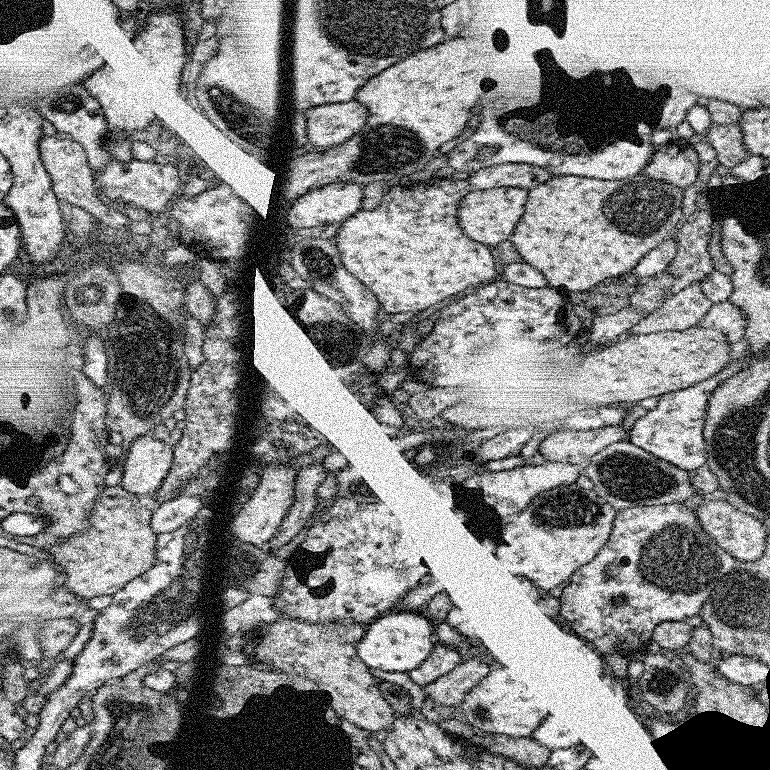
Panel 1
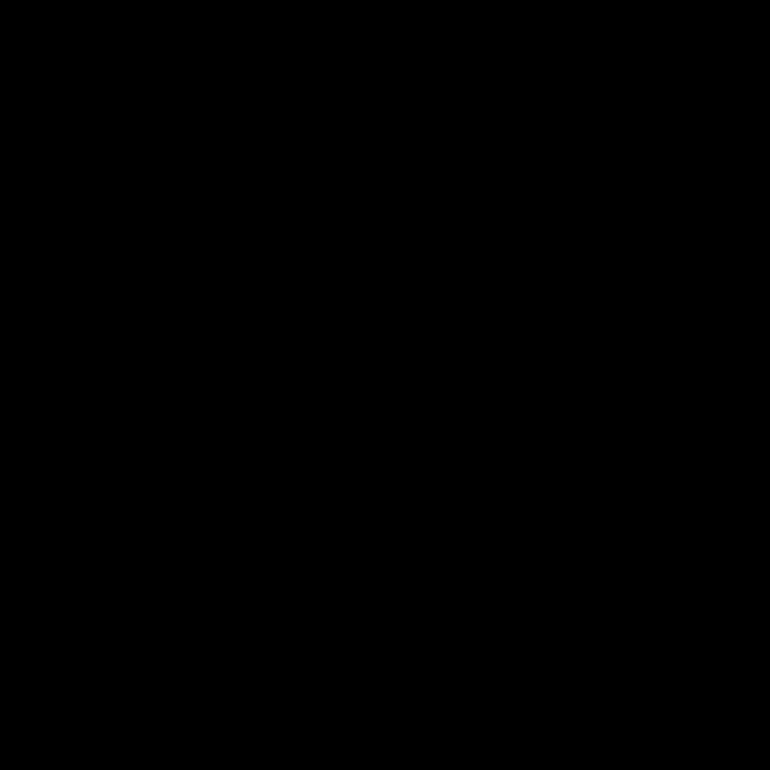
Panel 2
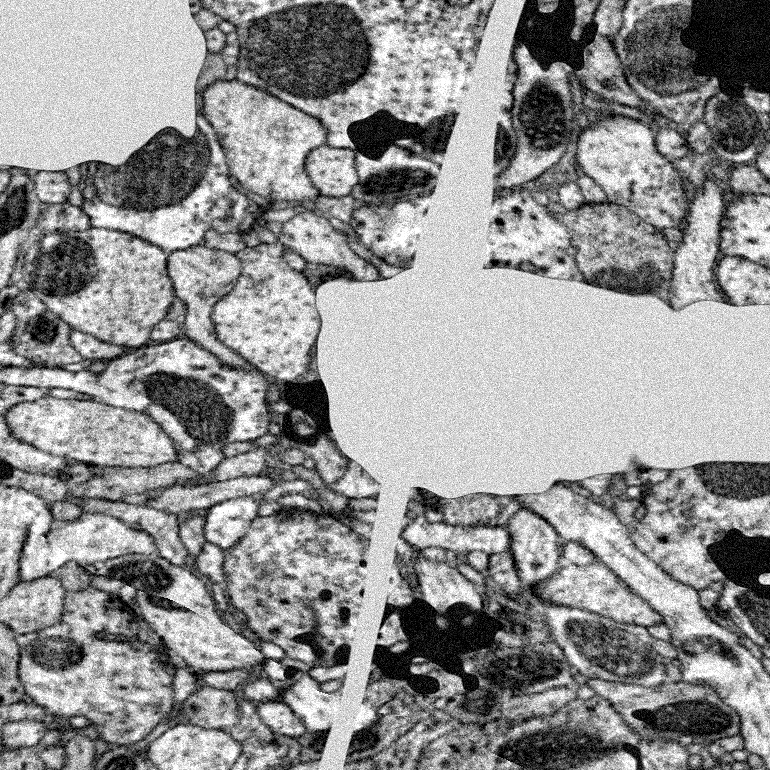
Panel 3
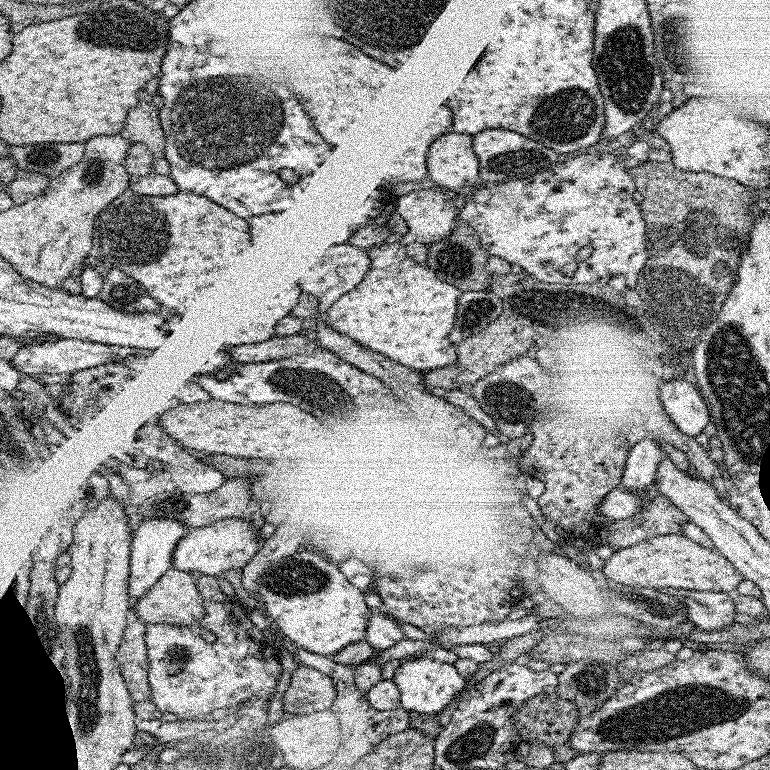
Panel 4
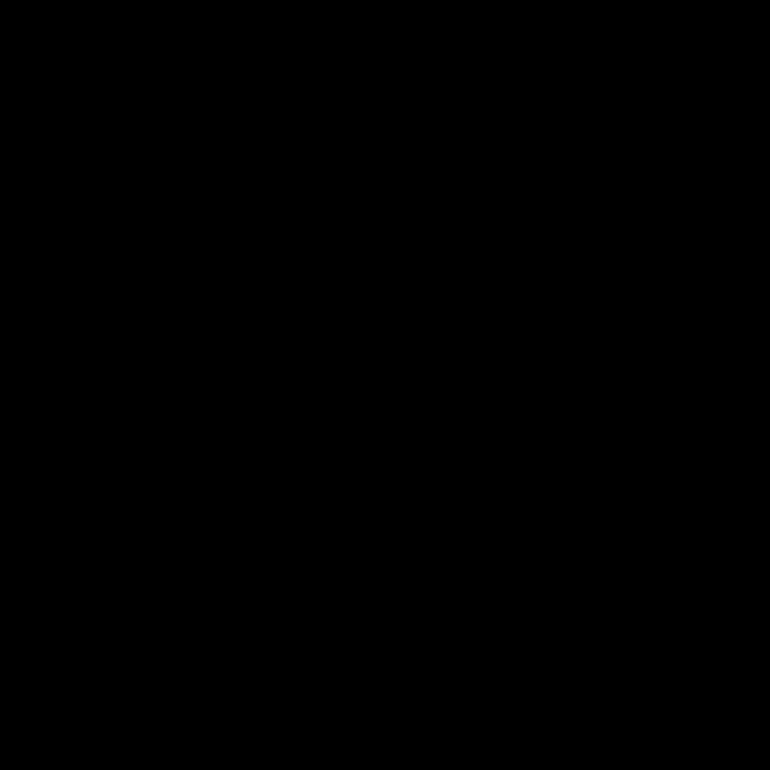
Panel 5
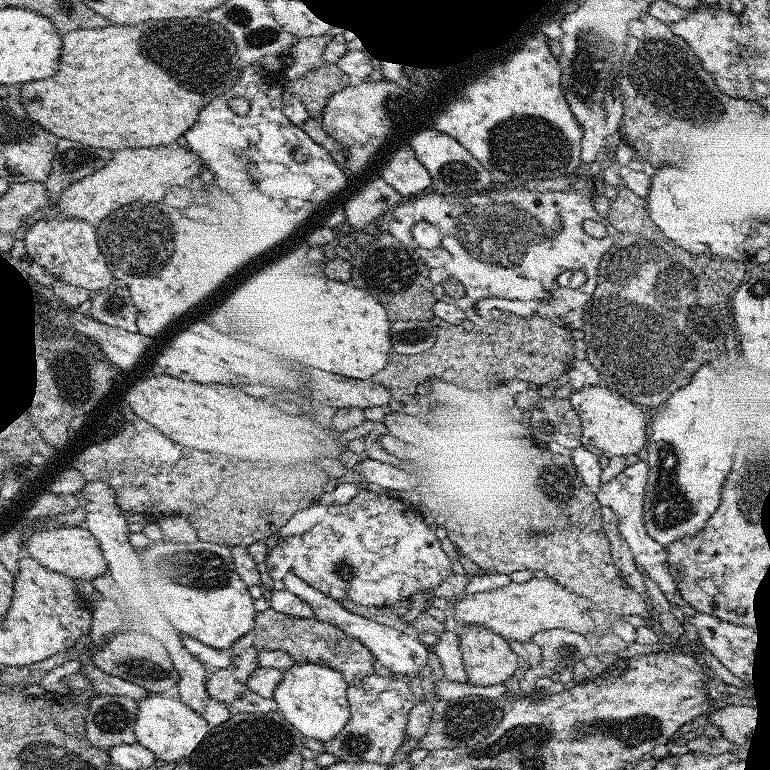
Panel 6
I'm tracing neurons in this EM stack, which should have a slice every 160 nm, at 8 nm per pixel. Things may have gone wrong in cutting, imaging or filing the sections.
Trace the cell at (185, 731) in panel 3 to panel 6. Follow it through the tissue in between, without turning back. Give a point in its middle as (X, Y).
(171, 730)

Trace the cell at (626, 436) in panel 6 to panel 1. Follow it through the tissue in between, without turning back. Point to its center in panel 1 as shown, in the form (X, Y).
(150, 460)

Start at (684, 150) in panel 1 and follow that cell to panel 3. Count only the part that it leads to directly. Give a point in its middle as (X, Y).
(51, 218)

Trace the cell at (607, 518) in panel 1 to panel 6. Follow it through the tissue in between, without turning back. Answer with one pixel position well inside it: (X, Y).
(195, 586)

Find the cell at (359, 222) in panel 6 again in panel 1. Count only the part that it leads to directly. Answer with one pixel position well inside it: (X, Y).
(327, 205)

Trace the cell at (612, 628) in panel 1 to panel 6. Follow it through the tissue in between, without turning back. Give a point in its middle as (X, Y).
(47, 614)

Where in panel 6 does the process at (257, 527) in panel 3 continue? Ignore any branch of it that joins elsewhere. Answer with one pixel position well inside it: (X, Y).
(375, 551)

